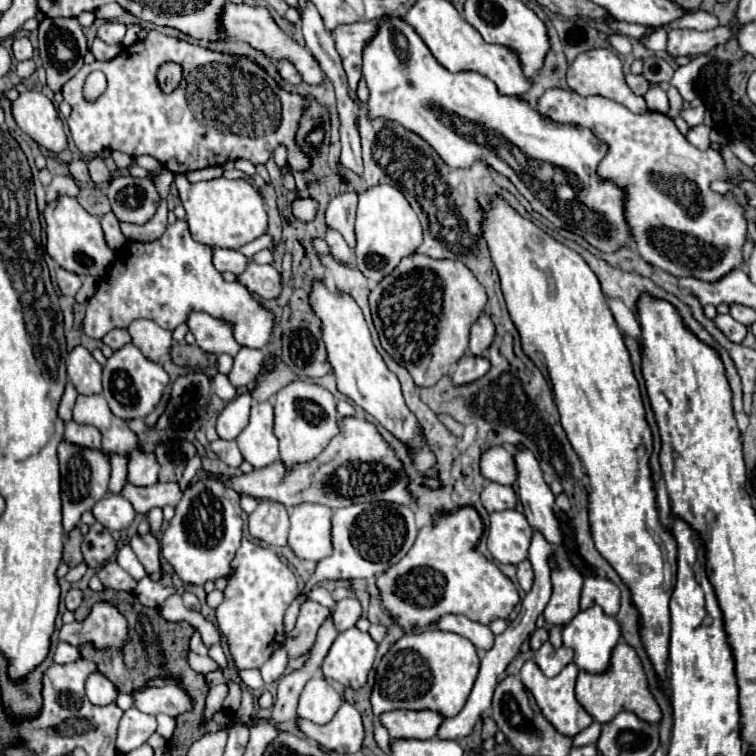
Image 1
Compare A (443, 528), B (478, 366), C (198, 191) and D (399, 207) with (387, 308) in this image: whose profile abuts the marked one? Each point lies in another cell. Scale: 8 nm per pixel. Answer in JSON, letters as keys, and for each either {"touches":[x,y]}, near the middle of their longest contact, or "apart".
{"A":"apart","B":{"touches":[455,362]},"C":"apart","D":{"touches":[394,268]}}

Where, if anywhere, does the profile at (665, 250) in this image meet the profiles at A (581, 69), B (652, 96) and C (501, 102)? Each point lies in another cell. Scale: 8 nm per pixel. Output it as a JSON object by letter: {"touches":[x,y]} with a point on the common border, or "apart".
{"A":{"touches":[609,99]},"B":{"touches":[657,111]},"C":{"touches":[598,164]}}

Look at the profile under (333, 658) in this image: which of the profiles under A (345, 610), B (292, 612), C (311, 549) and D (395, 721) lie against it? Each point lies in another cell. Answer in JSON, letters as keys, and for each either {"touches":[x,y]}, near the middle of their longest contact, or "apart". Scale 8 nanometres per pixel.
{"A":{"touches":[346,629]},"B":"apart","C":"apart","D":"apart"}

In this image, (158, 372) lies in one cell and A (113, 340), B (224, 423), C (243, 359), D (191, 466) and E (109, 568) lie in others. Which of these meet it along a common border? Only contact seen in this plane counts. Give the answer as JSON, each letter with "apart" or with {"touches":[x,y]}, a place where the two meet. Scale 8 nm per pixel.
{"A":{"touches":[121,346]},"B":"apart","C":"apart","D":"apart","E":"apart"}

